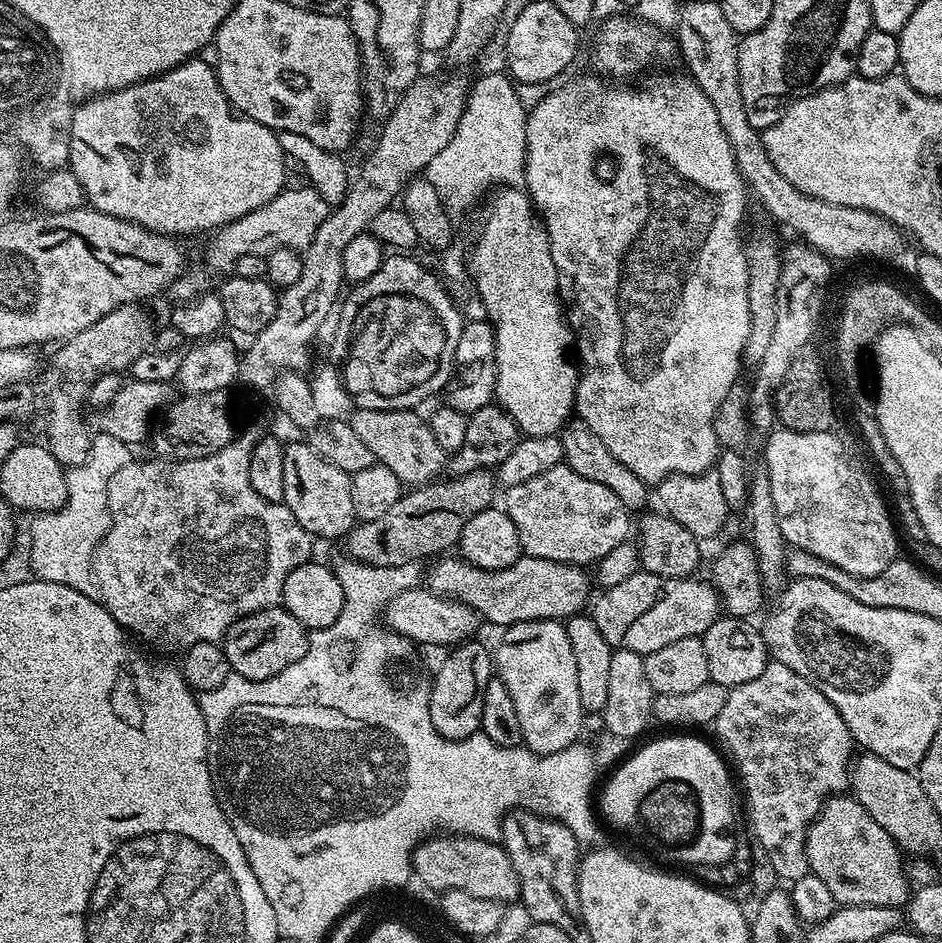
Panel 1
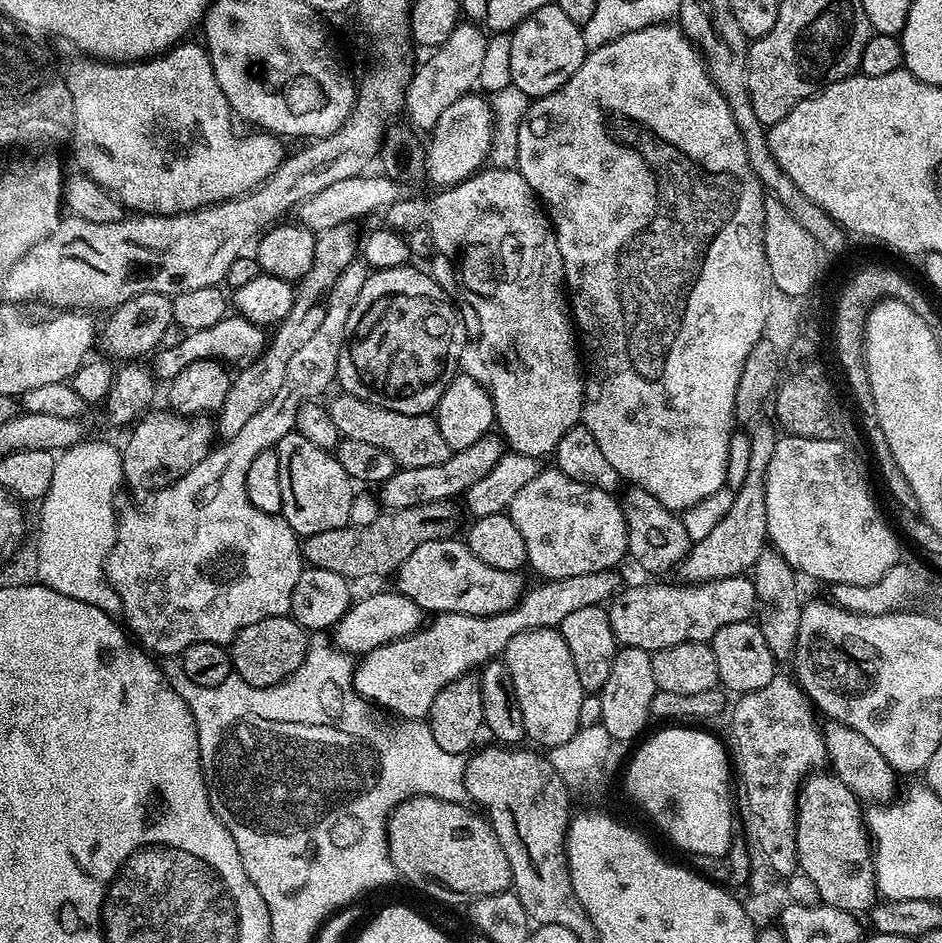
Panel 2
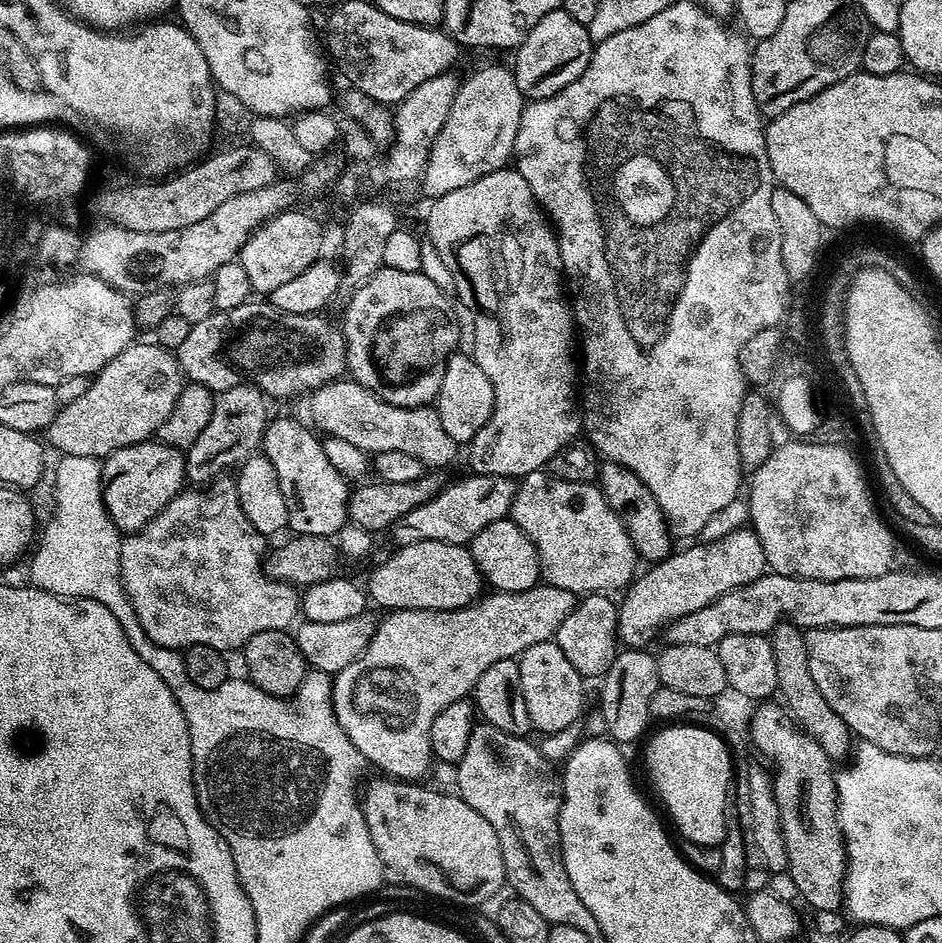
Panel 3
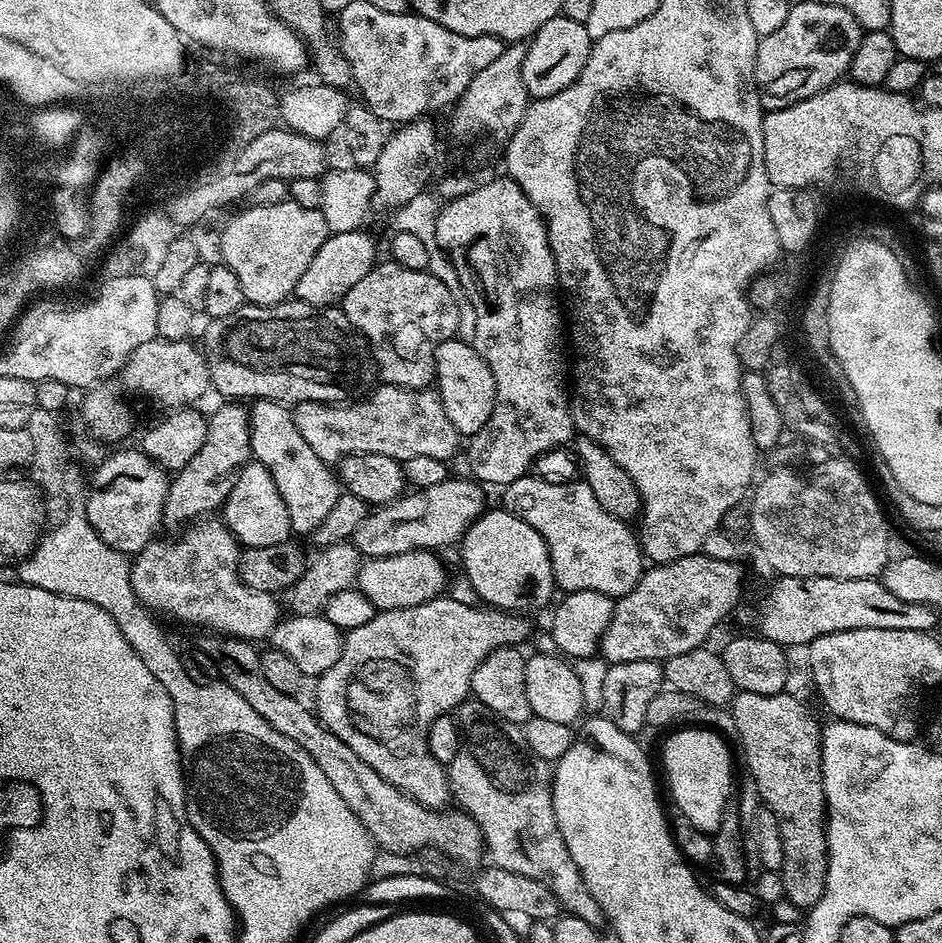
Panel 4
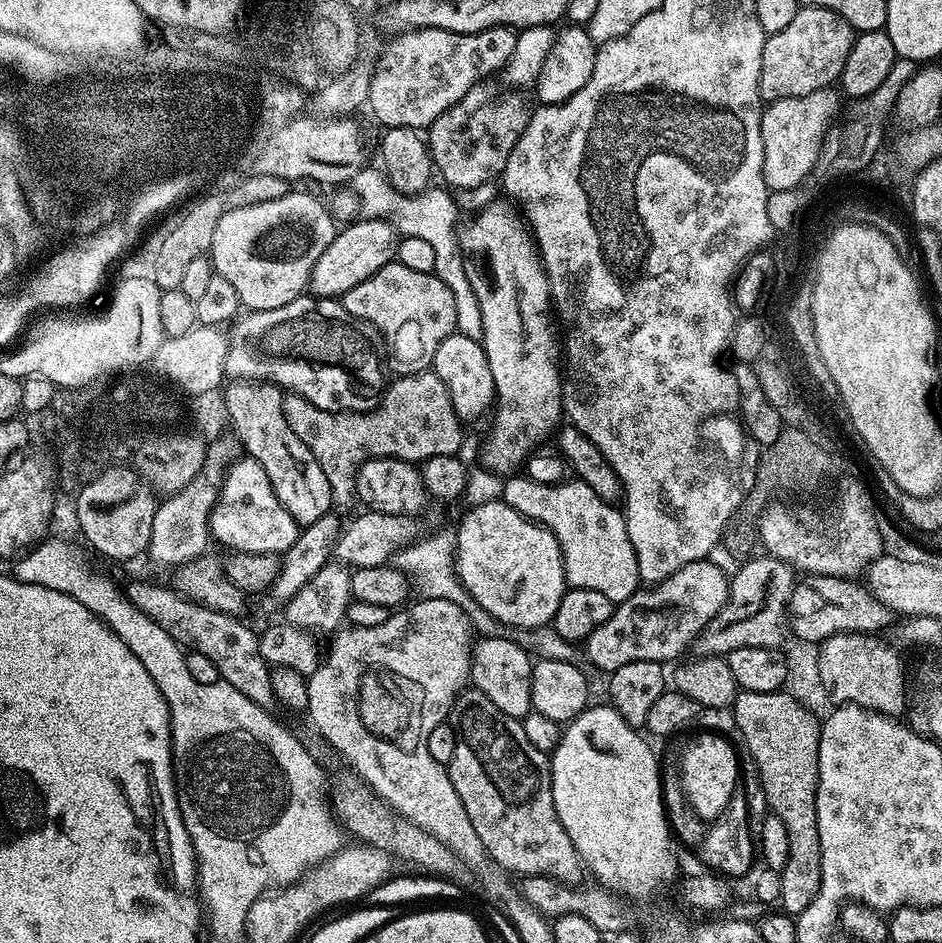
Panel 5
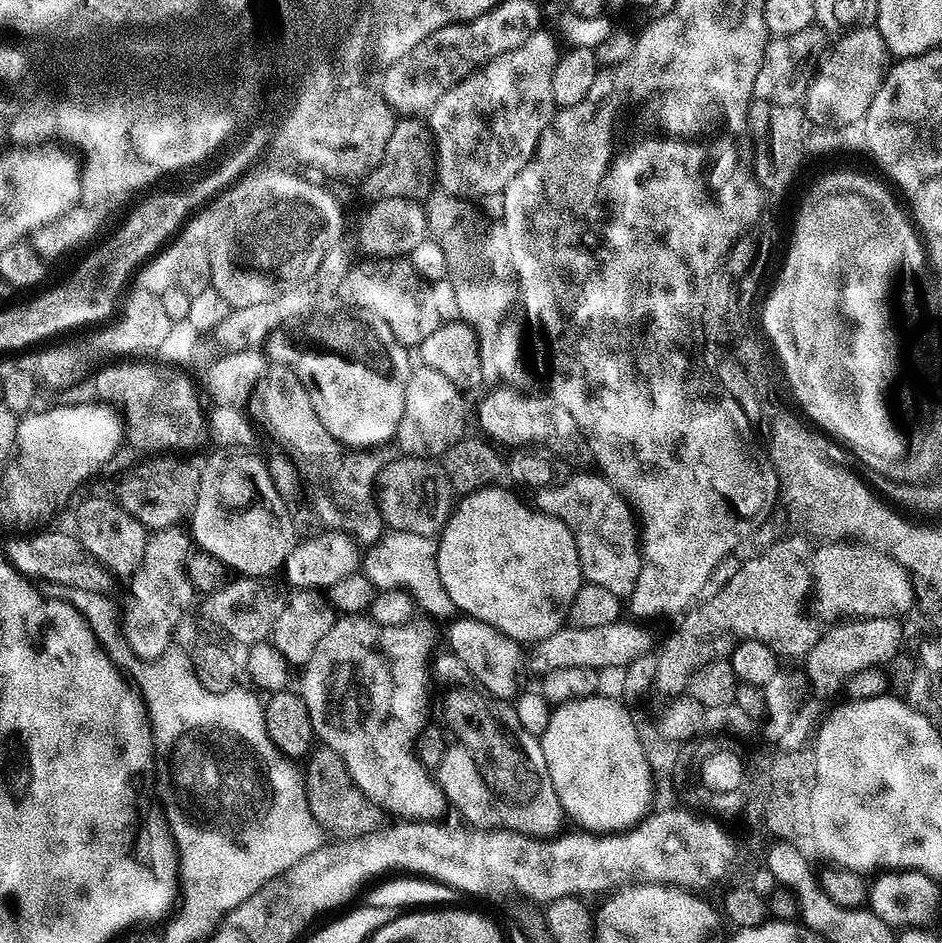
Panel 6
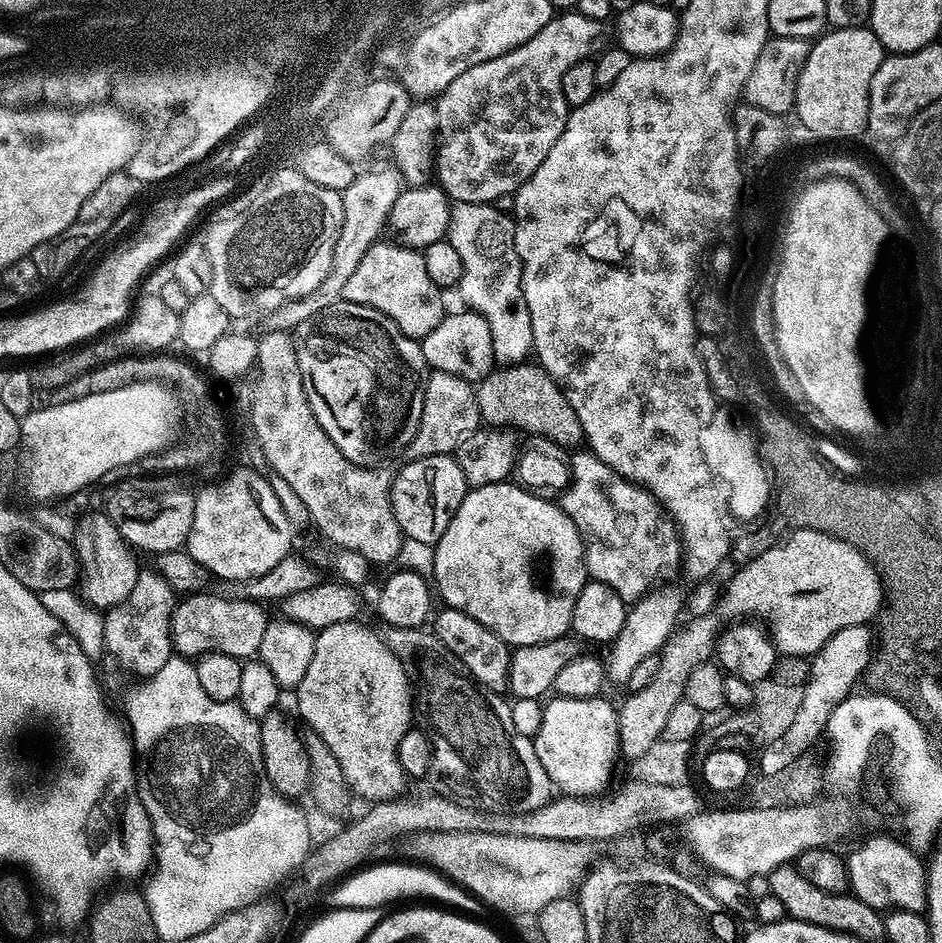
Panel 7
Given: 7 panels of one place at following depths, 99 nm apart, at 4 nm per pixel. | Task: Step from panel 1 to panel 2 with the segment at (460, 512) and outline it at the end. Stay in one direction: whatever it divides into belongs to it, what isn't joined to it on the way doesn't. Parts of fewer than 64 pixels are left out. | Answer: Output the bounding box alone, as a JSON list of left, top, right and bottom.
[302,500,459,582]

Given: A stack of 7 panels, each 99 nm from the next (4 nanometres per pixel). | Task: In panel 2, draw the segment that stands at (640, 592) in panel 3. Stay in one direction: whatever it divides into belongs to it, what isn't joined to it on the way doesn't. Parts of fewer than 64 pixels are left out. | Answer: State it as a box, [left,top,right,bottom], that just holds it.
[679,424,778,584]

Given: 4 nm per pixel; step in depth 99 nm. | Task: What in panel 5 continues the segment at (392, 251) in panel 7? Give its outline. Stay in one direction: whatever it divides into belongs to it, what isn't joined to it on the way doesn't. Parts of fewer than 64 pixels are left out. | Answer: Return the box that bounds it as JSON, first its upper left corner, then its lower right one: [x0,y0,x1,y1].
[342,262,456,373]

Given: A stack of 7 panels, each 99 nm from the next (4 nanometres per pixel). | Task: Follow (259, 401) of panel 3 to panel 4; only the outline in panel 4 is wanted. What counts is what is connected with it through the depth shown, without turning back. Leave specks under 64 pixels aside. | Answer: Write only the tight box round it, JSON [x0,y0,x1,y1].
[163,402,253,529]

